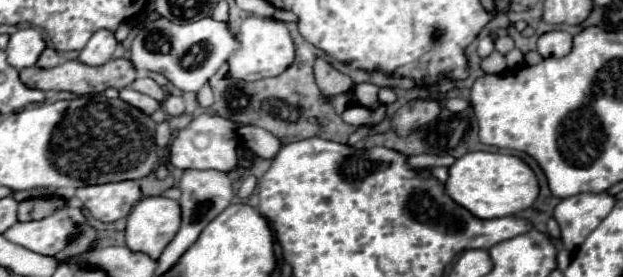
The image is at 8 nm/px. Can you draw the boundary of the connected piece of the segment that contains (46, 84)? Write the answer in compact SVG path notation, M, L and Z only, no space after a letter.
M111 59L105 65L99 67L91 67L79 61L65 61L57 67L51 69L41 69L41 67L27 67L21 71L21 81L27 87L35 87L41 91L71 91L75 95L97 95L103 93L107 87L115 87L115 89L123 89L127 85L131 85L137 79L137 69L133 67L133 63L129 59Z

